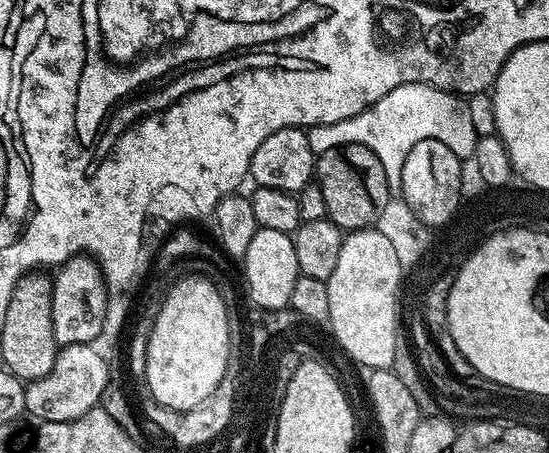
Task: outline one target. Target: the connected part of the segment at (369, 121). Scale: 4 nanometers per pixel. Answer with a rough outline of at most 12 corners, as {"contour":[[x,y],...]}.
{"contour":[[396,86],[380,102],[306,132],[315,154],[368,146],[400,188],[416,142],[466,162],[480,139],[455,93]]}

